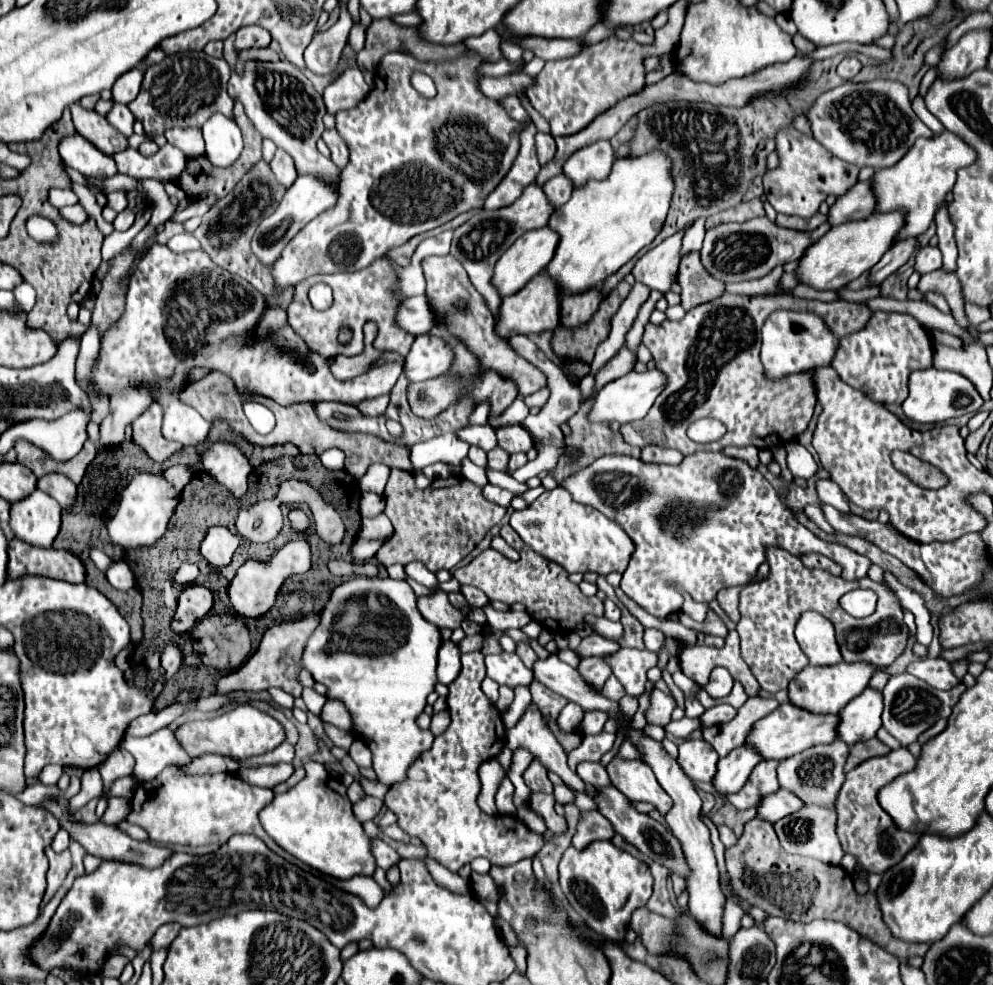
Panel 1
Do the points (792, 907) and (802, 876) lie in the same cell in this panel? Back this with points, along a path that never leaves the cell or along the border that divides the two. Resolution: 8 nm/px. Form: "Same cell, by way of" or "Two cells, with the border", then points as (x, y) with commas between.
Same cell, by way of (790, 905)

